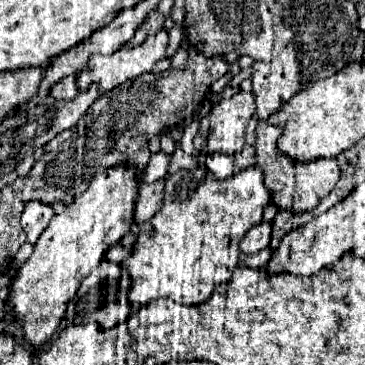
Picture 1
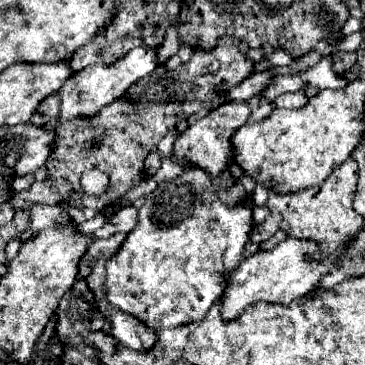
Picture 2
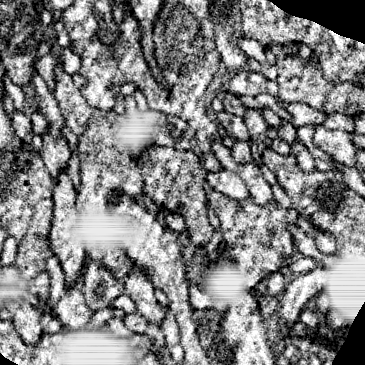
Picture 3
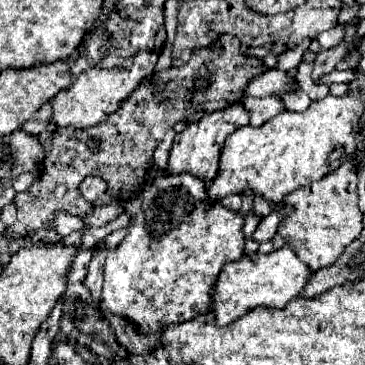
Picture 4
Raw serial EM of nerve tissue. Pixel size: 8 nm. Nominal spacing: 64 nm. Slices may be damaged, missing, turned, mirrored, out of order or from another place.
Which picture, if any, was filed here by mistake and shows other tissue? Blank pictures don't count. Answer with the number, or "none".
3

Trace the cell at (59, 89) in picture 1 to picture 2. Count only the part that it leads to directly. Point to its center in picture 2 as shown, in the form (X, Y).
(47, 112)

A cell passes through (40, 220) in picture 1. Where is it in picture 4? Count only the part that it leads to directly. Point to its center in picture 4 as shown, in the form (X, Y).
(65, 225)

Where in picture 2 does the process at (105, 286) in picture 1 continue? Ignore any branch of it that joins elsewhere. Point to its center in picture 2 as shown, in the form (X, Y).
(77, 313)

